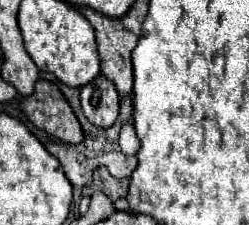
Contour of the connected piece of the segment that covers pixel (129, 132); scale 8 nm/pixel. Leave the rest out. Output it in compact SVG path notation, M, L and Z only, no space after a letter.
M125 123L119 134L119 145L121 151L126 155L136 155L140 148L140 140L132 123Z

